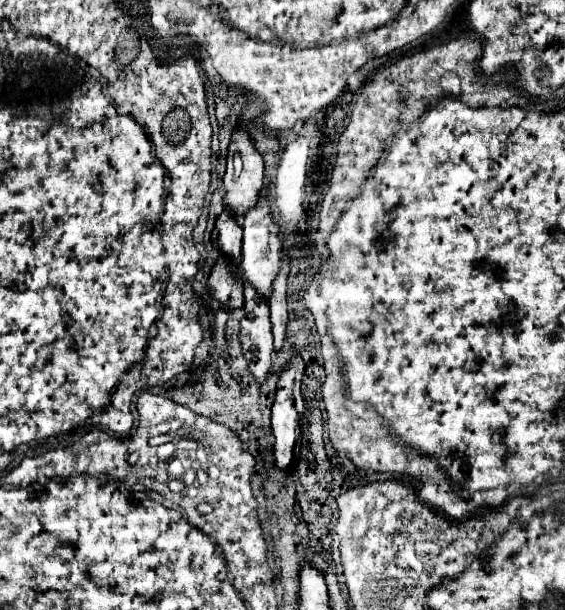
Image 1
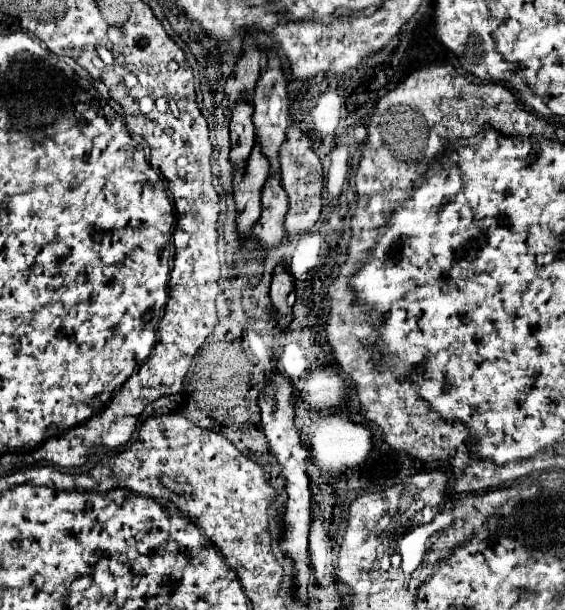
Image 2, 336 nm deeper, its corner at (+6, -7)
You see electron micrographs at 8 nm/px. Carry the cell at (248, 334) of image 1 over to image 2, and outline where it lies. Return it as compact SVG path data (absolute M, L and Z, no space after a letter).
M279 173L273 177L267 177L263 185L263 195L261 195L261 217L253 225L253 233L259 237L263 247L275 247L283 237L283 221L285 213L289 209L289 197L281 185Z

